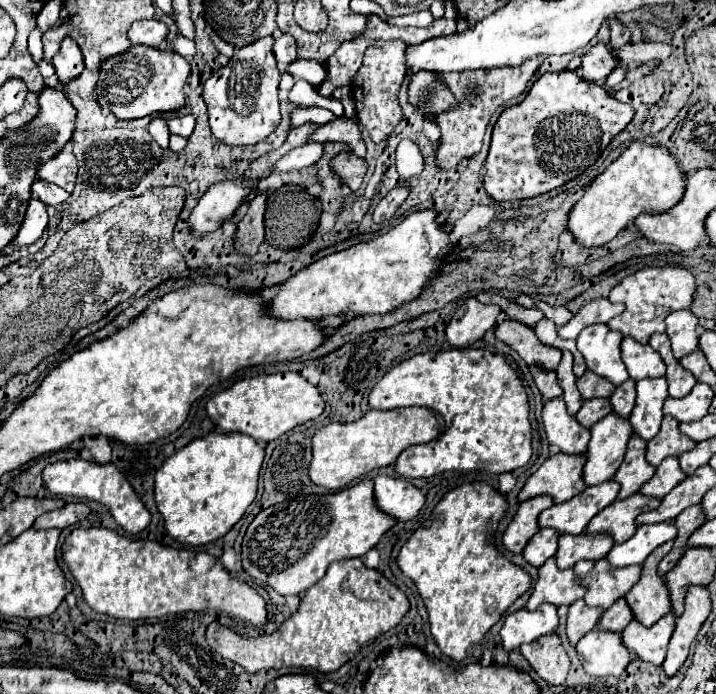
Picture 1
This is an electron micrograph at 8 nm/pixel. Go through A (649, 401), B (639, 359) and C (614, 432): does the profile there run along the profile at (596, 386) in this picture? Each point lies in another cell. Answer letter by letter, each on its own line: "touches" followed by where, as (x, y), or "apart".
A: apart
B: apart
C: apart

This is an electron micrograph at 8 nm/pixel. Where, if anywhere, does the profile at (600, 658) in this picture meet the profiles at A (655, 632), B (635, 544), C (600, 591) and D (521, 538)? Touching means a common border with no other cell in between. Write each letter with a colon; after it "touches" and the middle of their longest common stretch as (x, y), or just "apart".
A: touches (623, 643)
B: apart
C: apart
D: apart

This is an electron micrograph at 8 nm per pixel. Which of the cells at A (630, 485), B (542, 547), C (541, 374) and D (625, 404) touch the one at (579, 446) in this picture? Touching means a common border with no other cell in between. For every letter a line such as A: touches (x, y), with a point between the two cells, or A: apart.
A: apart
B: apart
C: touches (553, 398)
D: apart

